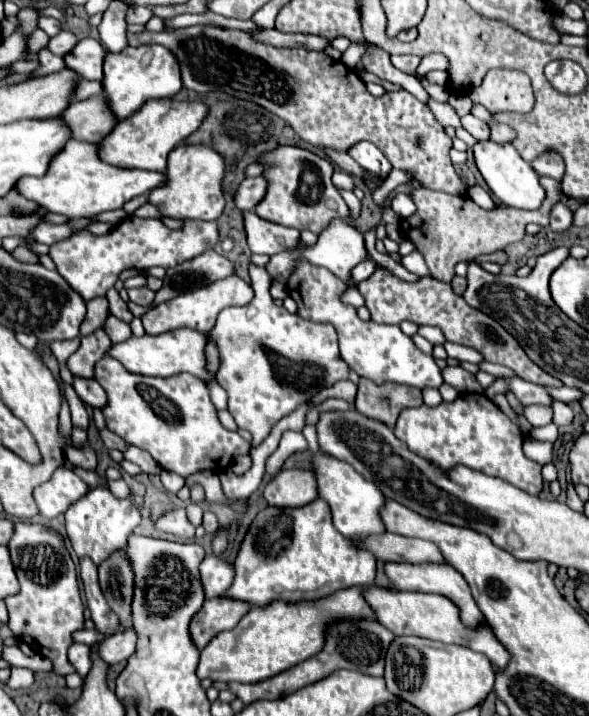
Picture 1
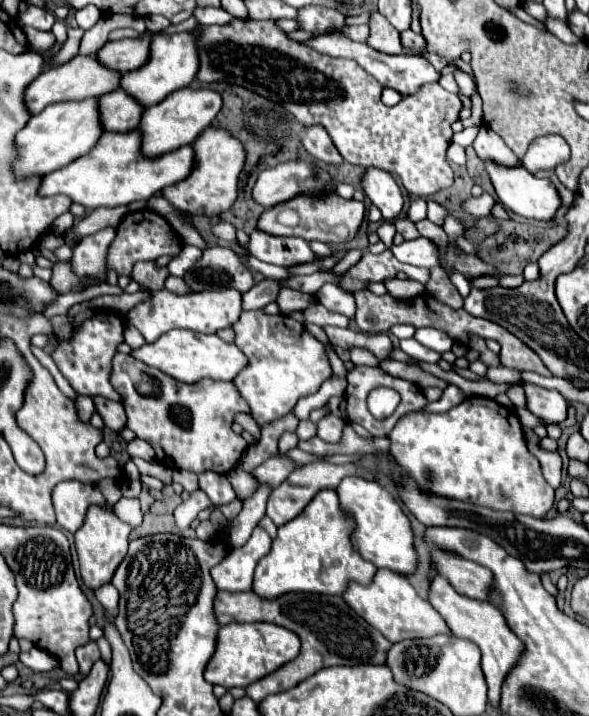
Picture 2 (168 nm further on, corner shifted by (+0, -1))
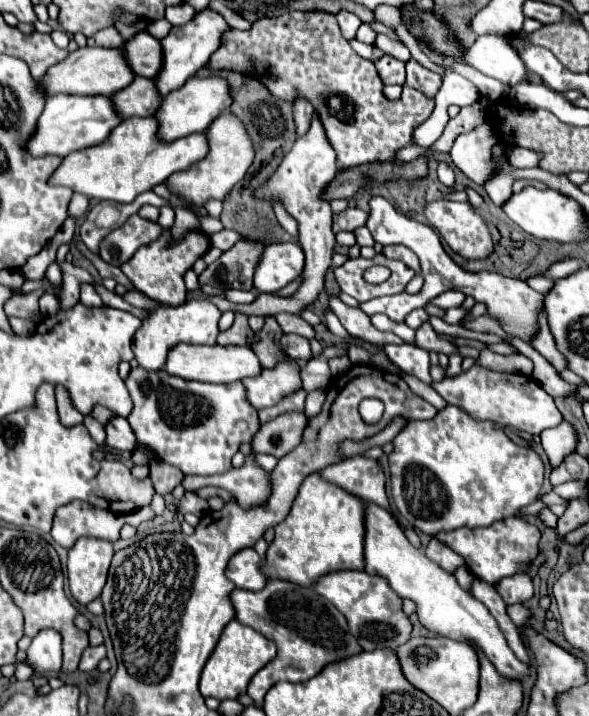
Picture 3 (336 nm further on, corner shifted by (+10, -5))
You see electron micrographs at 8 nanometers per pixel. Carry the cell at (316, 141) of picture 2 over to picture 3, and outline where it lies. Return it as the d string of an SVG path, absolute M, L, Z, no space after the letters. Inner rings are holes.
M296 97L292 105L294 105L294 121L296 121L296 127L298 127L298 135L304 135L304 131L306 131L308 125L310 125L314 107L312 107L310 101L306 101L304 97Z

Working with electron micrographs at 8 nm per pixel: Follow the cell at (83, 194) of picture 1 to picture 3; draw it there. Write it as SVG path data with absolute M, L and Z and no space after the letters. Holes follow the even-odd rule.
M156 117L124 119L100 145L70 153L52 175L52 183L68 185L76 193L84 193L90 199L130 203L136 195L154 189L158 183L164 183L172 173L188 169L188 165L208 155L206 133L192 133L176 141L164 143L158 137L158 127L160 123Z

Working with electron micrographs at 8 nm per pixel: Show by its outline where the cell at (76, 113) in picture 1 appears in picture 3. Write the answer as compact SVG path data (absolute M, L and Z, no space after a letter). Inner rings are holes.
M136 77L132 85L122 89L120 93L112 95L116 111L122 119L138 115L138 117L150 117L158 111L162 97L156 89L154 79L148 77Z

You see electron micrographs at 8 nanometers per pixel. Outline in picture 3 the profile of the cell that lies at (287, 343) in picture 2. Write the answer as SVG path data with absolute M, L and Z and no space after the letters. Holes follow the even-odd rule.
M296 361L280 363L274 369L262 369L260 377L244 379L244 385L248 389L248 401L252 401L256 409L272 407L284 395L302 387L300 367L296 365Z

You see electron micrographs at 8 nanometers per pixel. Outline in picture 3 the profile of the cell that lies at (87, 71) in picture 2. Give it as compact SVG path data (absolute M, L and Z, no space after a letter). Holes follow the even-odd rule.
M82 47L70 53L64 61L48 69L40 85L46 95L68 93L68 95L112 95L128 87L134 81L134 71L130 69L124 49L106 49L106 47Z

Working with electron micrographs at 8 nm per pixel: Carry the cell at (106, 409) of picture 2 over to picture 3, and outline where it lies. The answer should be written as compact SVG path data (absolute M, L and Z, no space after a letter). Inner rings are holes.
M114 417L106 425L106 445L118 451L128 451L128 453L136 451L138 445L136 435L124 417Z

